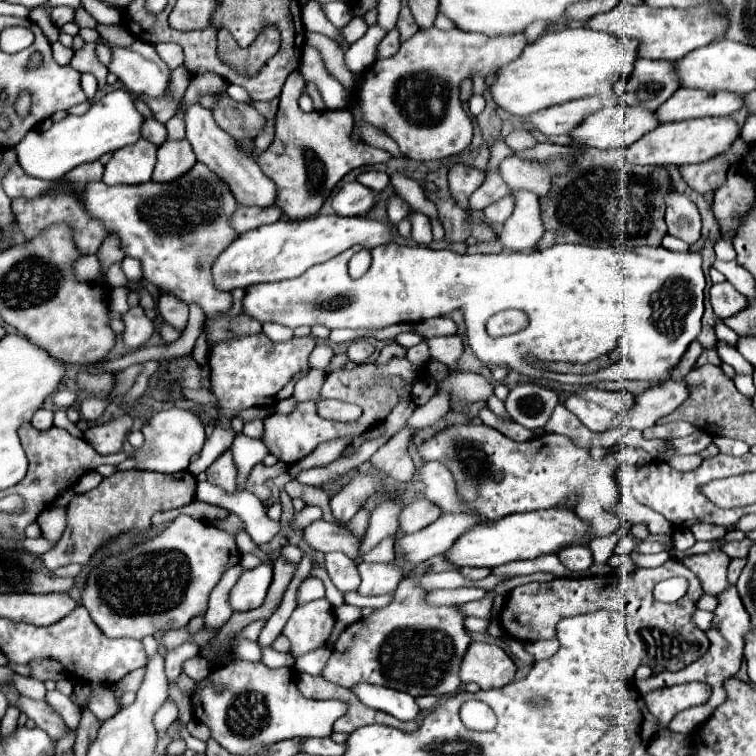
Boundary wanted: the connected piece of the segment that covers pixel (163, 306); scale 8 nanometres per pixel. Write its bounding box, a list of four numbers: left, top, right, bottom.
[157,291,189,331]

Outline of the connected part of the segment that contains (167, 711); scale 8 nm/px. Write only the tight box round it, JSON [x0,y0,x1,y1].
[155,697,177,731]

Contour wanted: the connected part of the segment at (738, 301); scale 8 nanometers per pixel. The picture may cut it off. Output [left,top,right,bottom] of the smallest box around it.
[709,281,749,319]

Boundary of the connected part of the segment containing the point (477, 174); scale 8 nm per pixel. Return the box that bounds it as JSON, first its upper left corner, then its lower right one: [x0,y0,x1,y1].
[447,165,485,209]

